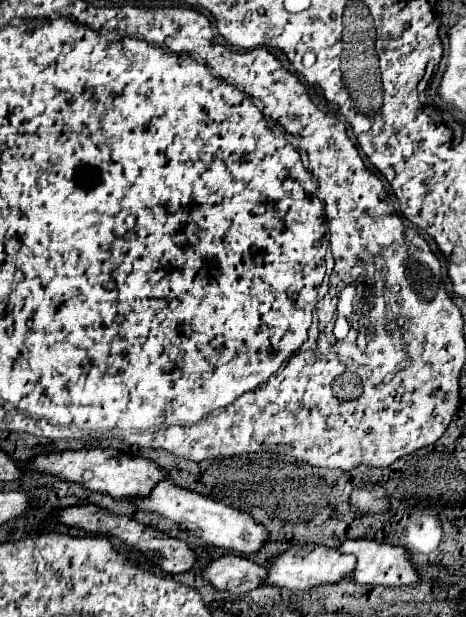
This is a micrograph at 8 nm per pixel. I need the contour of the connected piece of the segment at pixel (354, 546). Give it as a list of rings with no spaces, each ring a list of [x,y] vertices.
[[[345,540],[339,552],[357,558],[353,580],[367,586],[409,586],[419,584],[419,574],[405,548],[375,540]]]

